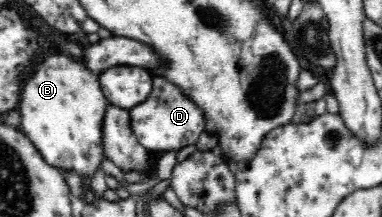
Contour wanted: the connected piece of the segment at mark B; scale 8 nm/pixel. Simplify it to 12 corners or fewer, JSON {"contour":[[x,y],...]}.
{"contour":[[58,52],[21,88],[46,162],[91,177],[104,156],[98,76]]}

